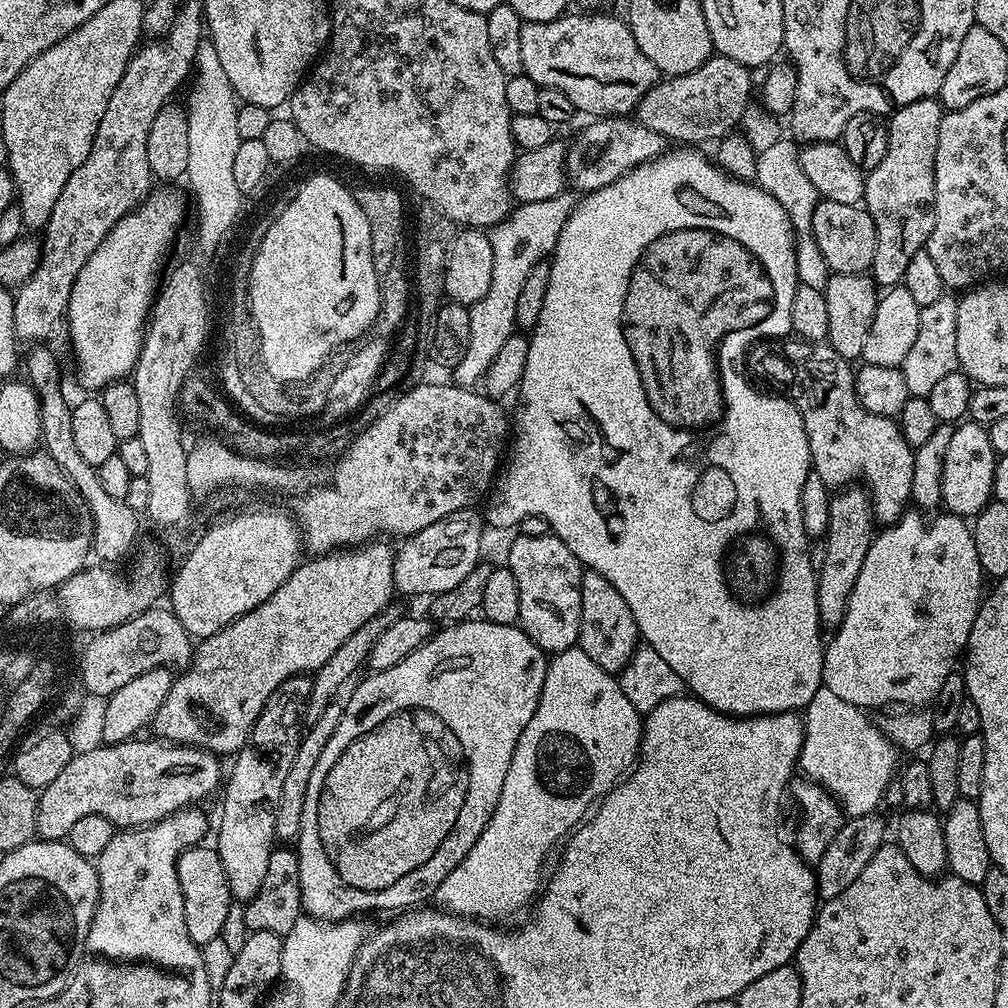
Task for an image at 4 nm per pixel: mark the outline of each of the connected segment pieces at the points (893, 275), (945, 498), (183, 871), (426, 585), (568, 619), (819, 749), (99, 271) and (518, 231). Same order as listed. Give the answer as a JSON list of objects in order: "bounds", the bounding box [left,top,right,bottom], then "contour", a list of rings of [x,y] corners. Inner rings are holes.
[{"bounds":[863,98,945,289],"contour":[[[929,98],[910,102],[906,106],[895,109],[887,121],[888,145],[885,156],[864,177],[863,207],[868,209],[874,222],[876,245],[870,275],[881,289],[895,288],[906,274],[906,266],[914,254],[925,251],[930,234],[934,230],[934,210],[936,209],[936,155],[938,154],[938,130],[944,117],[945,109],[939,99]]]},{"bounds":[942,422,997,518],"contour":[[[971,422],[955,425],[954,438],[950,438],[946,462],[942,466],[942,504],[951,515],[974,518],[990,503],[997,459],[985,425]]]},{"bounds":[177,847,234,946],"contour":[[[204,847],[188,848],[177,858],[178,882],[182,886],[186,910],[186,930],[194,943],[201,946],[207,946],[223,930],[228,920],[228,911],[234,907],[220,853],[215,847]]]},{"bounds":[394,507,486,598],"contour":[[[475,507],[463,508],[454,514],[446,514],[446,518],[438,518],[426,530],[418,530],[413,536],[403,541],[401,548],[397,547],[394,552],[394,586],[399,595],[424,596],[431,598],[442,594],[446,590],[454,590],[470,570],[481,563],[480,551],[484,548],[484,532],[486,533],[486,521]]]},{"bounds":[506,535,582,654],"contour":[[[517,535],[508,548],[506,567],[518,582],[520,598],[519,627],[546,654],[555,654],[573,647],[580,639],[582,565],[568,547],[554,535],[530,538]]]},{"bounds":[799,686,898,817],"contour":[[[823,686],[802,712],[804,745],[800,751],[799,771],[835,796],[849,817],[873,815],[888,783],[891,780],[893,783],[898,772],[896,745],[883,727],[868,716],[871,715],[865,709],[838,698],[834,690]]]},{"bounds":[66,186,184,390],"contour":[[[176,186],[158,188],[149,191],[134,211],[127,212],[112,227],[102,238],[102,246],[86,258],[86,266],[74,278],[66,325],[76,355],[76,372],[84,388],[102,390],[116,380],[131,377],[138,362],[144,329],[162,284],[164,259],[184,220],[183,194]]]},{"bounds":[455,190,577,386],"contour":[[[565,190],[554,198],[542,198],[542,202],[519,203],[505,220],[492,225],[488,237],[490,250],[494,250],[494,278],[490,278],[490,290],[482,294],[477,304],[471,305],[470,346],[466,346],[462,362],[455,366],[455,383],[461,386],[479,385],[490,362],[494,362],[498,350],[506,343],[506,338],[517,331],[514,309],[518,306],[518,297],[526,277],[537,262],[545,259],[555,248],[558,234],[562,232],[562,226],[566,226],[568,215],[577,203],[577,197]]]}]

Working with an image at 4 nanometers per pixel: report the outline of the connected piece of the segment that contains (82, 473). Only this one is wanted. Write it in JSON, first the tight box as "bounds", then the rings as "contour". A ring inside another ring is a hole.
{"bounds":[26,346,141,566],"contour":[[[36,346],[29,356],[26,356],[26,364],[28,360],[28,376],[27,383],[36,389],[36,394],[40,398],[40,438],[42,441],[43,451],[50,454],[58,466],[66,474],[66,478],[70,478],[70,482],[78,490],[78,494],[82,494],[82,498],[86,502],[86,506],[92,515],[92,552],[97,556],[97,561],[103,562],[108,566],[116,566],[119,560],[124,560],[132,552],[132,547],[136,544],[136,535],[140,532],[141,517],[134,510],[130,510],[130,506],[126,506],[123,500],[118,498],[110,498],[109,492],[102,487],[102,478],[98,478],[96,468],[90,466],[90,462],[85,462],[82,454],[75,446],[72,418],[72,404],[70,400],[64,397],[64,388],[60,385],[60,380],[56,377],[56,356],[50,349],[44,348],[48,346]]]}

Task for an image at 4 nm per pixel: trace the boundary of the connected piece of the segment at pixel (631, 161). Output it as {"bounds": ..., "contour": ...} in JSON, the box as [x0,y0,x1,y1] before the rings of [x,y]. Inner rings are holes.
{"bounds":[566,116,666,194],"contour":[[[606,116],[593,119],[589,124],[592,125],[577,138],[576,145],[571,145],[566,161],[567,179],[577,193],[587,194],[598,190],[602,186],[610,186],[610,182],[625,176],[631,168],[636,168],[639,164],[645,164],[647,160],[652,160],[665,151],[666,141],[664,136],[654,130],[650,130],[650,126],[642,126],[640,121],[635,118],[629,118],[628,116]]]}

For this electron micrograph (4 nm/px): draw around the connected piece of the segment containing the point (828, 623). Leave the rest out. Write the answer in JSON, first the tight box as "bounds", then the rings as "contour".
{"bounds":[815,486,874,630],"contour":[[[845,486],[830,499],[830,522],[823,537],[824,561],[819,561],[816,577],[815,598],[820,615],[820,623],[825,629],[835,630],[840,627],[846,614],[850,590],[858,579],[858,570],[866,559],[866,550],[870,550],[874,535],[874,513],[871,495],[863,487]]]}

